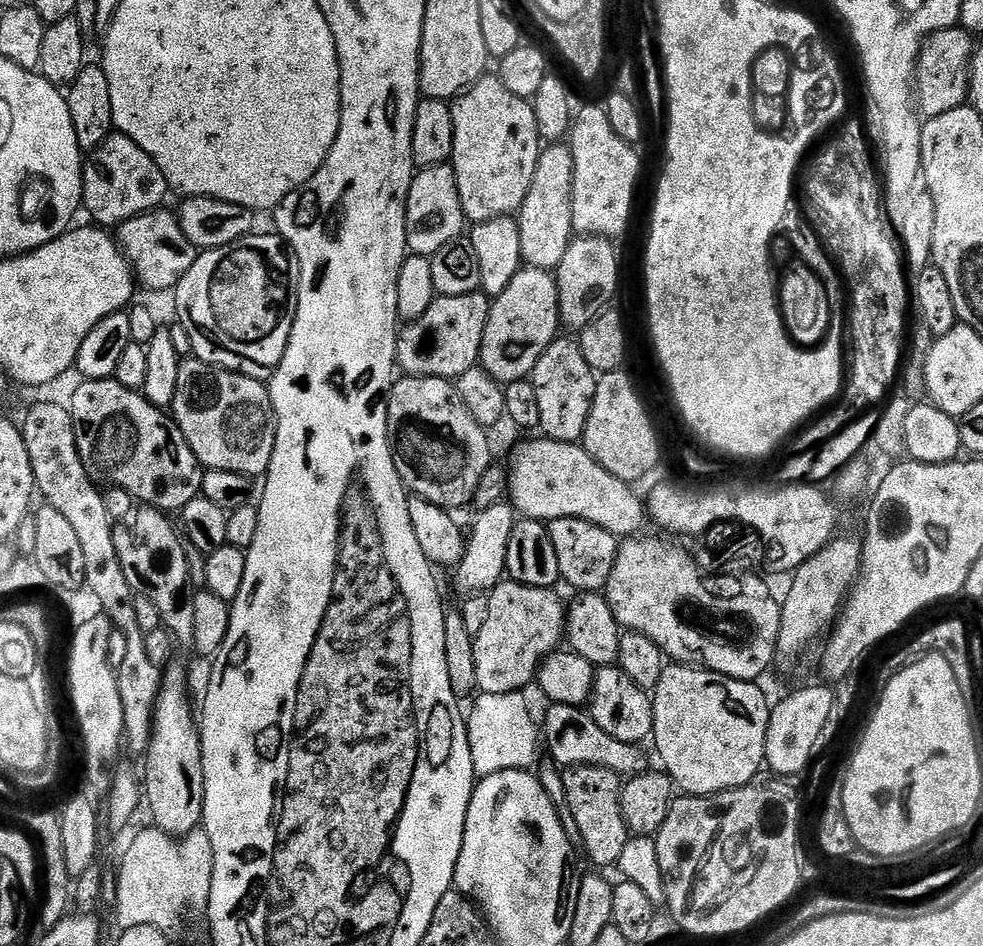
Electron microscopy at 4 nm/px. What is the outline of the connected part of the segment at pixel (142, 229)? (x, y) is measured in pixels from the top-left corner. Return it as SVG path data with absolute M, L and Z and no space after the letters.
M164 211L143 212L125 220L115 229L114 239L128 259L128 265L131 266L132 274L141 289L171 293L186 274L186 270L194 266L198 249L192 245L190 238L186 238L186 234L182 234L179 215L175 211Z

